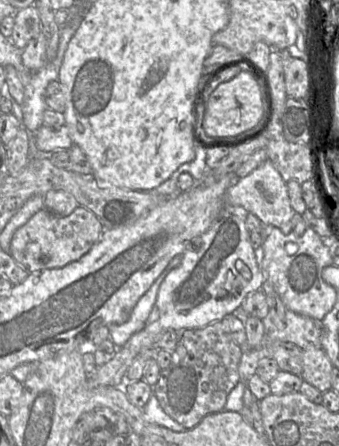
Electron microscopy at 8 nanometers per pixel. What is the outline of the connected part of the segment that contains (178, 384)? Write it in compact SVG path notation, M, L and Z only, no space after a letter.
M227 318L203 328L179 332L171 363L161 369L153 386L153 394L164 412L186 429L192 429L208 414L224 410L227 396L241 381L238 365L244 349L234 341Z

